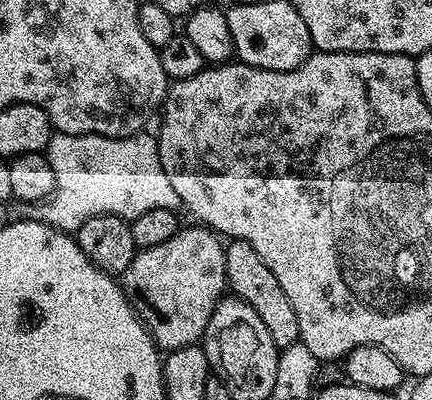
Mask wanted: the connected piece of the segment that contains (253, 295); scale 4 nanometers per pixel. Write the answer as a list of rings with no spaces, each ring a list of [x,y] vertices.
[[[231,239],[225,245],[224,255],[226,256],[226,276],[228,277],[226,286],[235,297],[244,301],[258,314],[266,329],[270,332],[270,337],[279,348],[293,346],[300,341],[300,329],[298,328],[298,316],[294,316],[294,308],[290,308],[290,300],[286,300],[286,292],[282,292],[278,285],[274,272],[266,268],[262,256],[246,244],[246,240]]]

